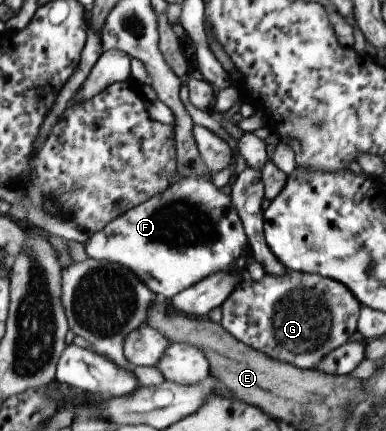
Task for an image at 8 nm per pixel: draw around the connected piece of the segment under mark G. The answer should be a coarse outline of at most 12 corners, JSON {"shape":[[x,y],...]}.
{"shape":[[315,273],[245,275],[219,305],[231,337],[311,369],[360,306]]}

